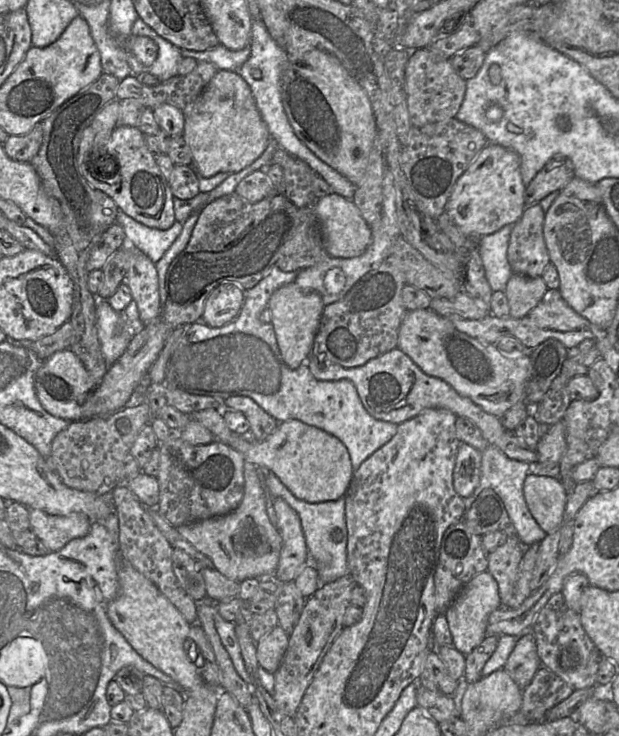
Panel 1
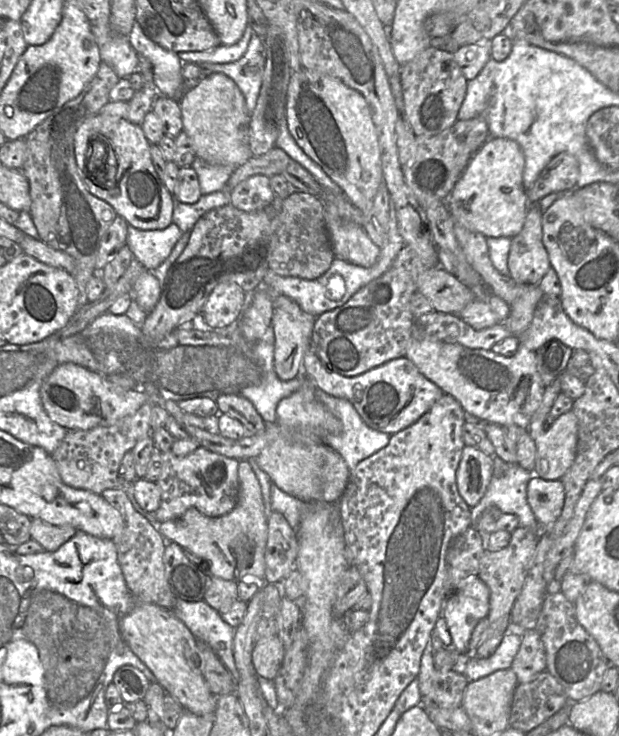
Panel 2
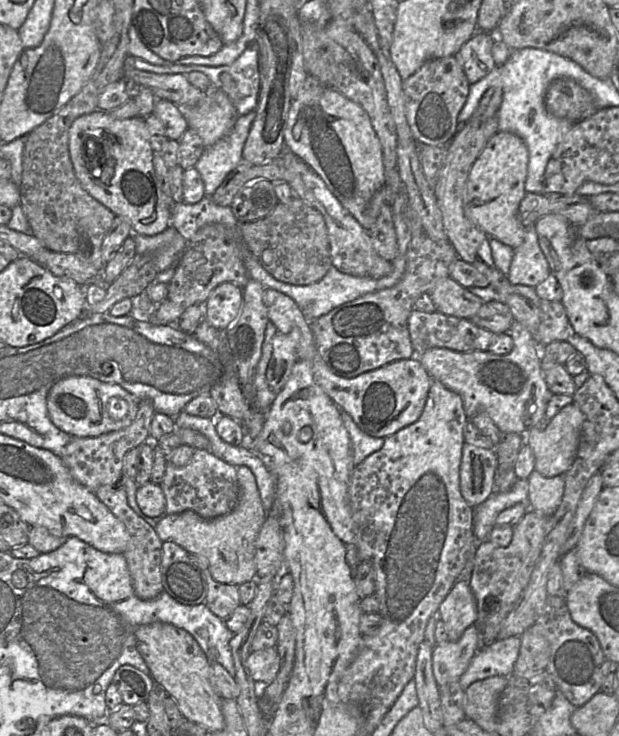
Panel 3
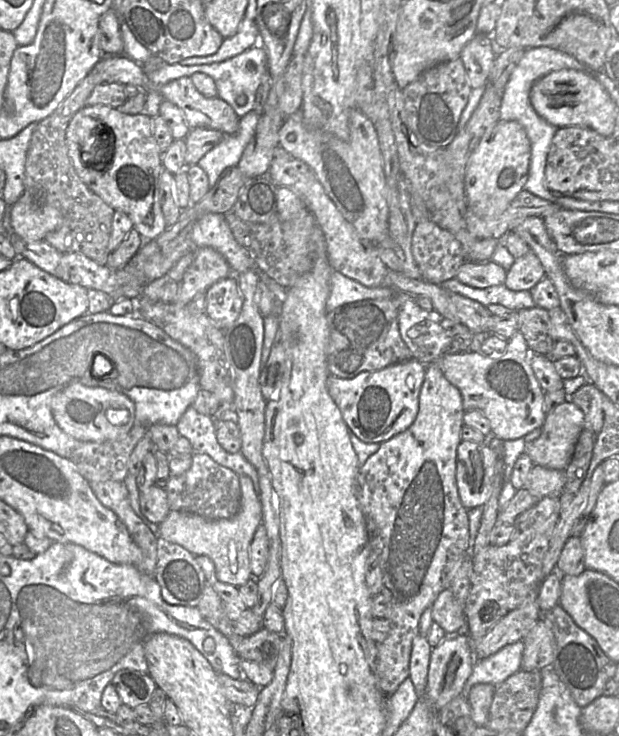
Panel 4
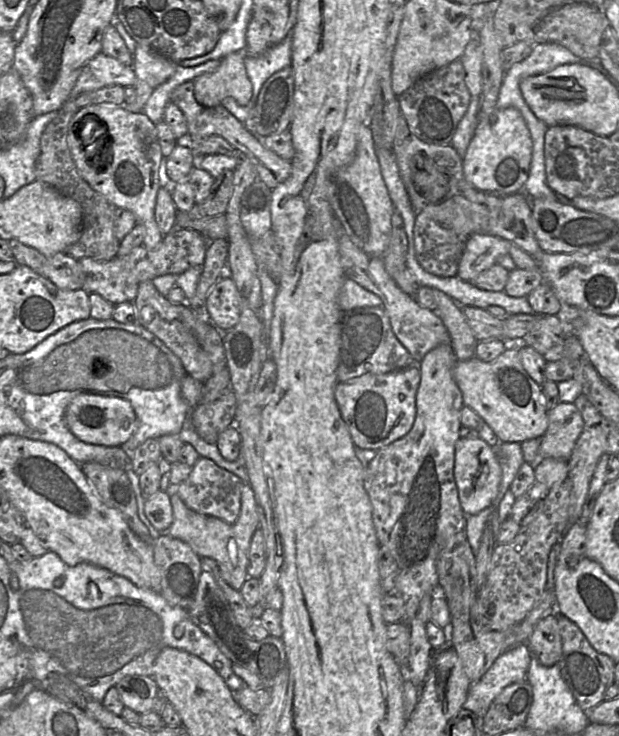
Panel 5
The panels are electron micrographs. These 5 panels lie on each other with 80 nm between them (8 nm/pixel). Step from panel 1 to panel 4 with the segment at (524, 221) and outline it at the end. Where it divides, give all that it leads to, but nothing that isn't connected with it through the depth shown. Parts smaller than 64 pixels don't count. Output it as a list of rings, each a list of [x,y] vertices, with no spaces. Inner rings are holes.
[[[529,250],[524,256],[515,259],[507,272],[504,284],[513,291],[530,291],[546,277],[539,258],[532,250]]]

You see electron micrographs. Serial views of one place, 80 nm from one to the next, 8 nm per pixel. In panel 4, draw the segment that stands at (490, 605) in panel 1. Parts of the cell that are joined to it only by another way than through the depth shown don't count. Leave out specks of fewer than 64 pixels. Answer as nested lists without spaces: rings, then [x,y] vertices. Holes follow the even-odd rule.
[[[449,589],[443,590],[431,606],[432,619],[446,634],[468,633],[464,607],[454,598]]]

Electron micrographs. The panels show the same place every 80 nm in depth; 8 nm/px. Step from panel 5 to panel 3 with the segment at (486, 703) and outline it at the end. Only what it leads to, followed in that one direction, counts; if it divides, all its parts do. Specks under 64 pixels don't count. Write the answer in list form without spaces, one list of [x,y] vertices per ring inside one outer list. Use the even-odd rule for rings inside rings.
[[[511,636],[479,649],[459,679],[462,690],[465,691],[477,680],[497,675],[506,677],[512,675],[520,645],[520,636]]]

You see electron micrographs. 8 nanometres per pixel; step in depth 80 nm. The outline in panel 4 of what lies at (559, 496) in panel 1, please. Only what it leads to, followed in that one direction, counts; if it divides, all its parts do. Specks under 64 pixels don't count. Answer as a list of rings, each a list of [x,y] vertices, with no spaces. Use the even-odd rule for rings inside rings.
[[[533,465],[525,488],[538,499],[559,497],[565,484],[565,471]]]

